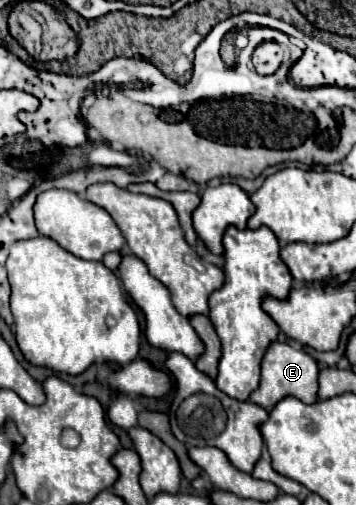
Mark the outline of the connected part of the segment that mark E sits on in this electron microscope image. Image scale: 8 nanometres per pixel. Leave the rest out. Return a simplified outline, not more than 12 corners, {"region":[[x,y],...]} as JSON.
{"region":[[273,342],[249,402],[267,412],[285,396],[317,400],[317,362]]}

